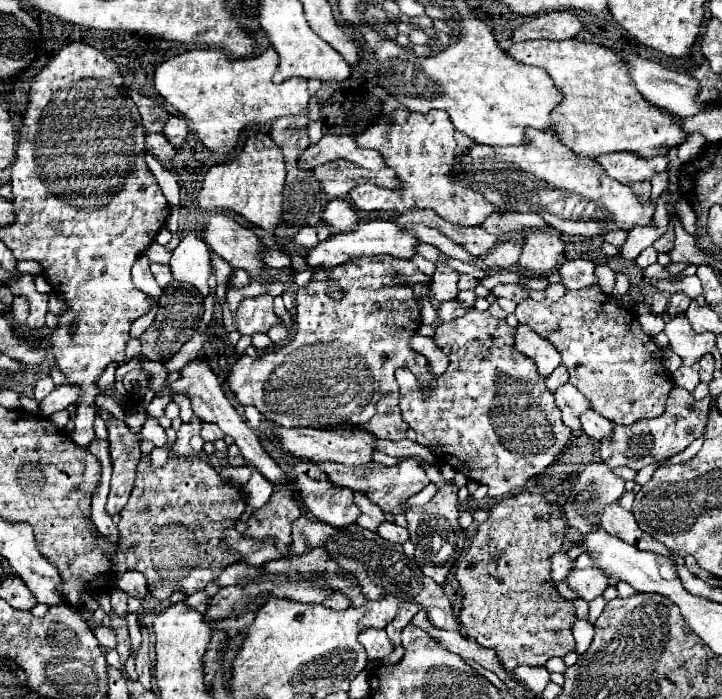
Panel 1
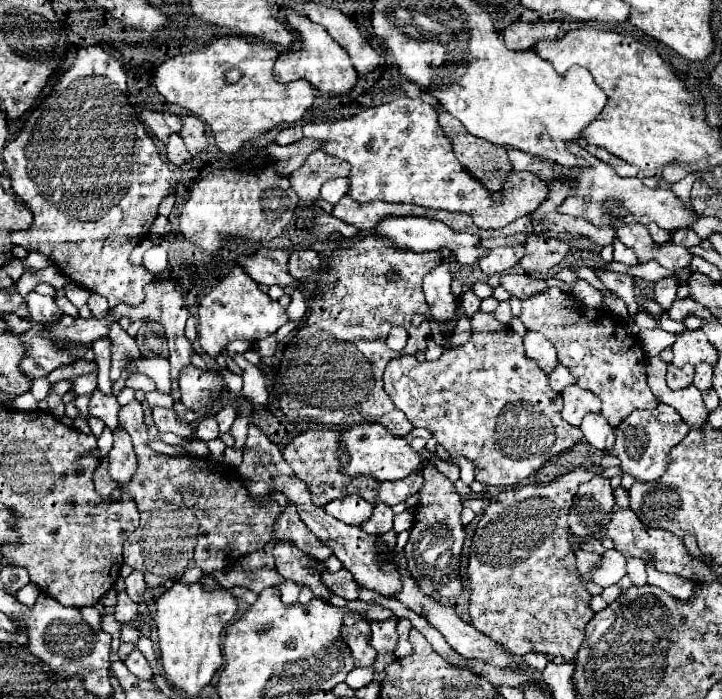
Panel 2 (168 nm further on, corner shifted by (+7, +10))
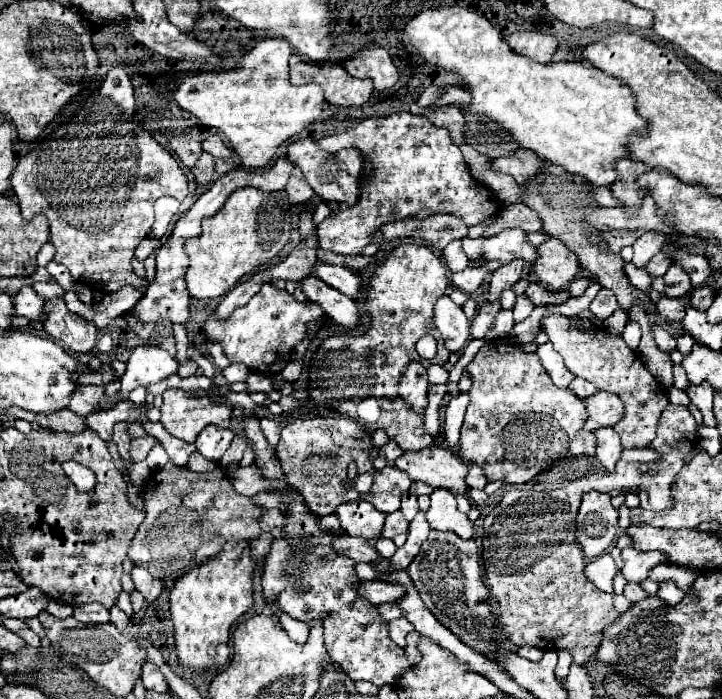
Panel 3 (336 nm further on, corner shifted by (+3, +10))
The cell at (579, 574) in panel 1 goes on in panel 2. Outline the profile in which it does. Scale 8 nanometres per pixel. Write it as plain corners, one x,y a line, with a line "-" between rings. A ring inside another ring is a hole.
609,549
603,555
603,561
597,569
593,569
593,583
601,585
601,587
609,587
619,583
625,577
625,557
621,553
617,553
617,549

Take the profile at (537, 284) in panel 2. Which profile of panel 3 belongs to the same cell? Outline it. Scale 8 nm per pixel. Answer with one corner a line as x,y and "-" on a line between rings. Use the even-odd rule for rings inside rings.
529,283
525,289
525,297
531,299
535,305
561,305
569,299
567,291
549,291
539,283

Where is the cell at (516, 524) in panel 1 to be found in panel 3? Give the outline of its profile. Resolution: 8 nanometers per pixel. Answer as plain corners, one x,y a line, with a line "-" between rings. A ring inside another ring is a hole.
619,461
615,471
605,473
589,473
575,481
567,481
563,487
557,489
513,489
485,515
483,519
483,567
485,579
495,599
495,631
505,635
511,645
523,647
533,645
543,651
559,651
567,649
573,657
573,663
587,663
595,653
601,631
611,625
619,613
613,607
613,595
599,591
585,575
585,557
581,547
575,543
575,517
581,503
581,495
591,489
601,489
609,495
619,495
639,489
639,475
649,471
649,465
641,463
627,463

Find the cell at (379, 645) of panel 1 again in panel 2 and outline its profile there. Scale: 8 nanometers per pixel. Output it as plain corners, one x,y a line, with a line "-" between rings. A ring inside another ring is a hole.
397,617
385,621
371,623
371,645
377,649
378,655
373,665
374,681
381,683
385,677
385,667
395,660
395,645
397,645

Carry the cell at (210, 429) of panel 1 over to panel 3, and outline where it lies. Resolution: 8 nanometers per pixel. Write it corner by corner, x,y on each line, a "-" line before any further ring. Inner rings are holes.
207,425
199,433
199,437
195,441
195,447
203,457
219,461
223,457
223,453
227,451
227,447
231,445
233,437
235,437
235,433
231,429
221,429
217,425

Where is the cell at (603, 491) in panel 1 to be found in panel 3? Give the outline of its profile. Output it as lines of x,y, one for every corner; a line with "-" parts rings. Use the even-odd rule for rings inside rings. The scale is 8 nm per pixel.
591,491
583,495
577,515
577,541
585,557
601,555
619,535
619,513
607,493

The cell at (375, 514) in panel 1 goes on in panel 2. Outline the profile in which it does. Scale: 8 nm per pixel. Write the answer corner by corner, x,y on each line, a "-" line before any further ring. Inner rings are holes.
375,505
373,517
365,523
361,523
361,529
367,535
383,535
389,529
393,529
393,509
387,505

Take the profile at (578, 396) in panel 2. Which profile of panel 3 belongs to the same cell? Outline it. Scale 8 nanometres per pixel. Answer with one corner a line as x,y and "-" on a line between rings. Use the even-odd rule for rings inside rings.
597,391
585,399
587,419
585,429
599,429
601,425
615,425
621,419
621,399
609,391

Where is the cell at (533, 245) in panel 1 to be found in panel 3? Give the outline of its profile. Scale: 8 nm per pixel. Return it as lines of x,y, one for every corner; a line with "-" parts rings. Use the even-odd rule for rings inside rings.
549,237
537,247
537,259
533,261
533,271
547,289
559,291
567,289
571,279
575,279
579,271
579,261
561,241

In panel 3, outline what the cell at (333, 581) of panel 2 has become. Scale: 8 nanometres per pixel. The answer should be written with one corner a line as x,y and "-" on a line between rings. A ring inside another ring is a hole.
361,581
355,591
361,599
371,601
373,605
393,603
397,597
401,597
401,593
405,593
399,585
387,585
385,581

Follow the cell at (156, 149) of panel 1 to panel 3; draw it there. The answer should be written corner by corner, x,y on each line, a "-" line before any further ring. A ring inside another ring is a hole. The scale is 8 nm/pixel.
201,153
201,157
197,159
195,167
191,169
193,177
197,179
199,185
209,185
213,175
215,175
215,165
213,165
213,157
209,153

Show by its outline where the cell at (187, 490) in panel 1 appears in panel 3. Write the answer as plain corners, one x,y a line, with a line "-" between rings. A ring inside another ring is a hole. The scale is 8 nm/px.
177,465
163,467
155,471
143,485
141,497
145,501
147,517
131,541
129,559
135,565
145,567
149,573
155,573
155,577
161,577
165,581
175,581
177,577
185,575
185,571
193,569
193,565
201,565
205,559
215,557
217,553
223,551
223,545
227,543
253,541
261,535
259,523
265,513
265,507
253,503
253,497
239,495
231,485
229,475
219,465
209,473
193,473

